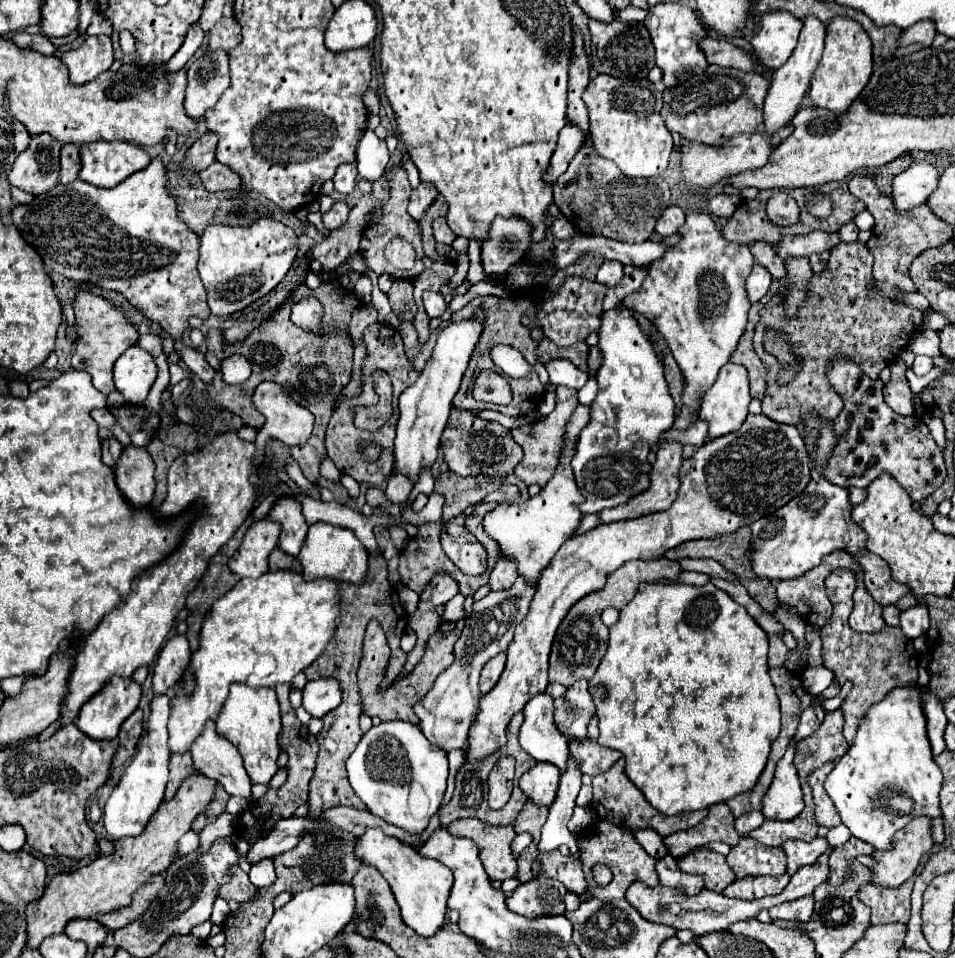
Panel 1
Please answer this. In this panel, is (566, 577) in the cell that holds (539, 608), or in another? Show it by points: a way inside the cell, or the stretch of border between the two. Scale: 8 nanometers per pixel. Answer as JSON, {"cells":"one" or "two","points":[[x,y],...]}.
{"cells":"one","points":[[551,593]]}

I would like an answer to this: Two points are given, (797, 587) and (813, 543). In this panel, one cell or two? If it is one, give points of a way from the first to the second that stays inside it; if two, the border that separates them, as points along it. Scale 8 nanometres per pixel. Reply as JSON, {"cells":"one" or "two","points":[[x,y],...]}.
{"cells":"two","points":[[780,581],[802,577],[802,574],[813,570],[820,564],[822,558],[831,554],[834,550],[845,550],[847,553],[850,553]]}

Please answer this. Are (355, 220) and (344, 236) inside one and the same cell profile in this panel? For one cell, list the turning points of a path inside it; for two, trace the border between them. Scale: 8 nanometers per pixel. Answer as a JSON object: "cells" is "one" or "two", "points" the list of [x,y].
{"cells":"one","points":[[347,228]]}

